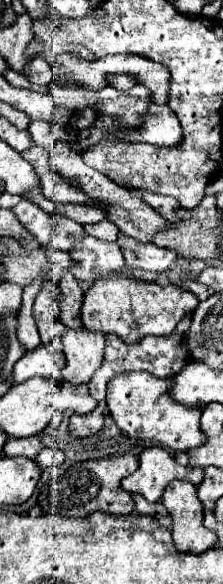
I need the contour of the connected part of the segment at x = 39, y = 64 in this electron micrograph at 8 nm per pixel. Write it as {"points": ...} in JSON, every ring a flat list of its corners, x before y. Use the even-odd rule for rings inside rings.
{"points":[[40,54,28,64,24,76,34,84,50,84,52,82,52,66,50,66,50,62,46,62,46,56]]}

